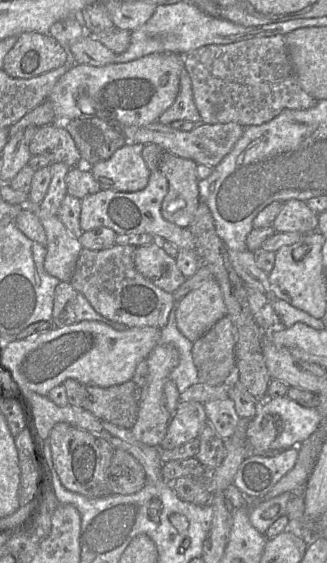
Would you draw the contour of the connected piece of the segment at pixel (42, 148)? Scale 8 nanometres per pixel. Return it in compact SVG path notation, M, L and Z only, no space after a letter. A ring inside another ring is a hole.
M61 124L39 127L29 143L29 150L33 156L46 156L52 163L63 162L69 167L83 164L73 138Z

